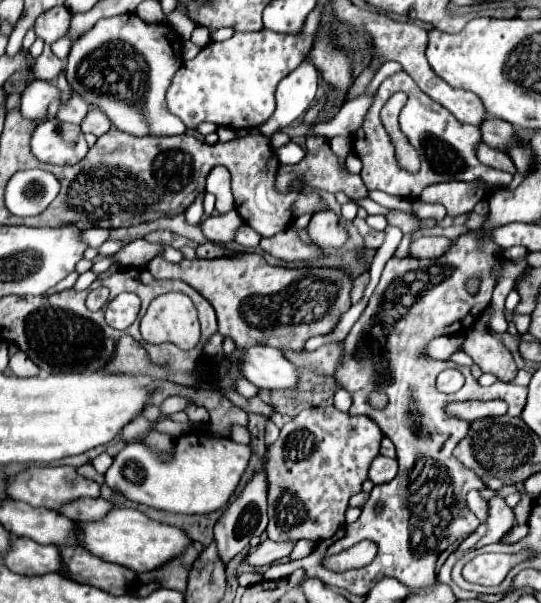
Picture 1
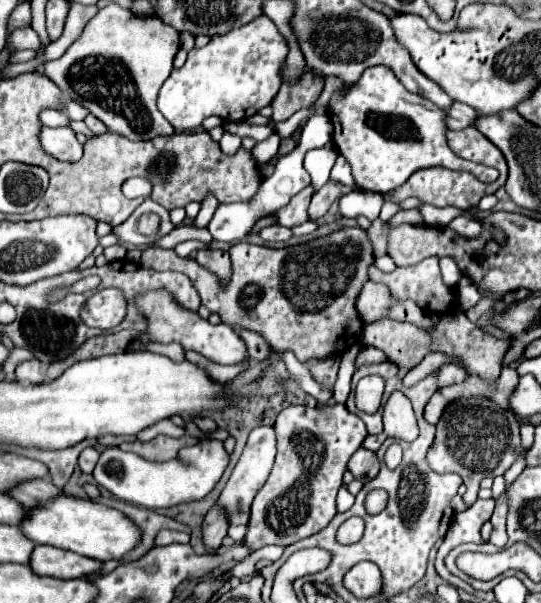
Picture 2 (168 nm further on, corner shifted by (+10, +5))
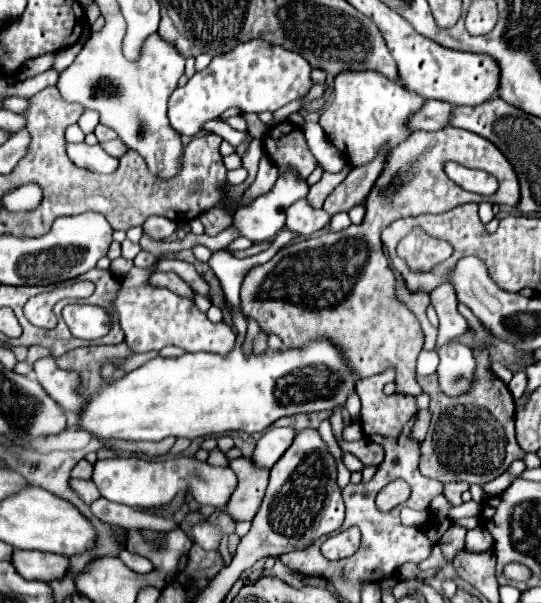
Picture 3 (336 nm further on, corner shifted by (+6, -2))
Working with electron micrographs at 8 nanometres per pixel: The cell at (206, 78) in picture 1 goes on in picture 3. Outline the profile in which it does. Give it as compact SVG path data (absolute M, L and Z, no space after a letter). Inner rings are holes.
M262 39L240 43L228 53L216 55L204 71L198 71L184 87L178 87L172 93L168 103L170 123L180 135L194 137L202 131L206 121L218 119L230 107L240 107L244 113L274 113L310 91L310 71L312 67L308 67L308 61L302 55L284 47L264 43Z

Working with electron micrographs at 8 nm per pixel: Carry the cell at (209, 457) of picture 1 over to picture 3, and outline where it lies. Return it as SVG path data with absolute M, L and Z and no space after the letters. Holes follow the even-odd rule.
M114 457L94 463L92 481L102 497L128 507L160 507L174 499L178 491L192 487L192 495L200 505L226 507L232 491L236 489L236 475L230 467L212 467L198 459L176 457L168 461L148 461L140 457Z

